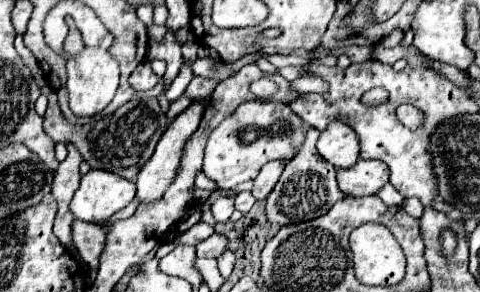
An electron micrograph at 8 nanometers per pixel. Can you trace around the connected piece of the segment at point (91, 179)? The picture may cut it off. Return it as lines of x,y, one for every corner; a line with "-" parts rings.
91,169
81,177
81,185
71,199
71,211
77,219
103,223
113,213
127,207
135,197
135,183
109,171

